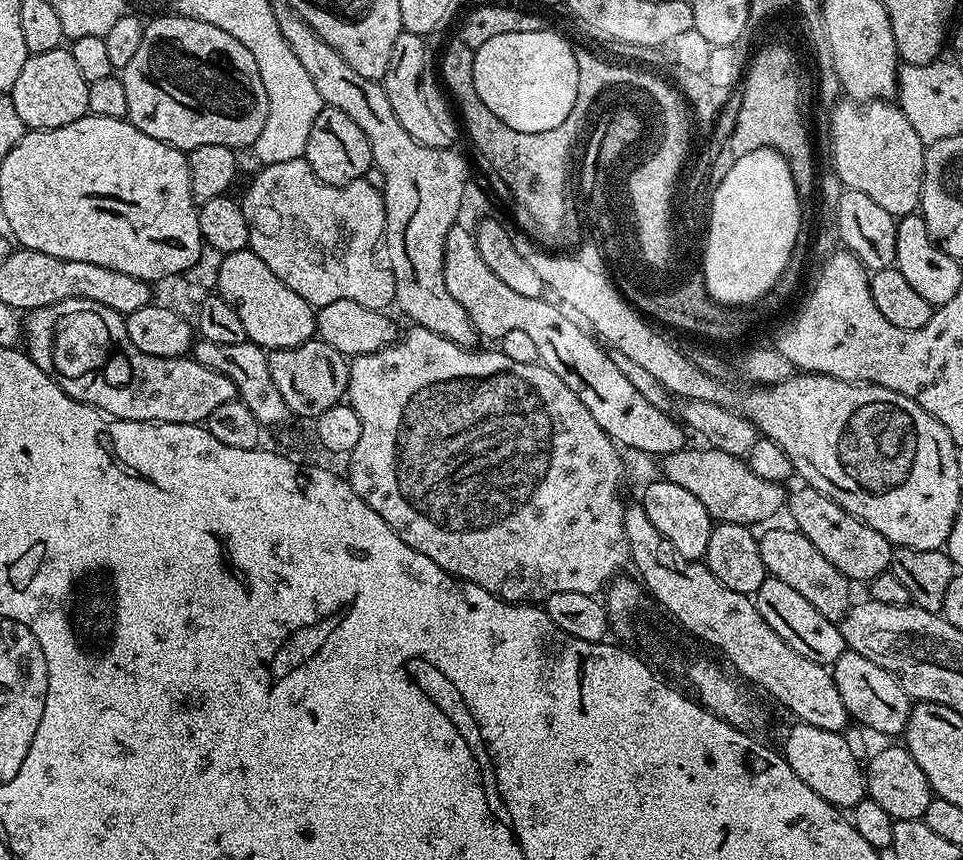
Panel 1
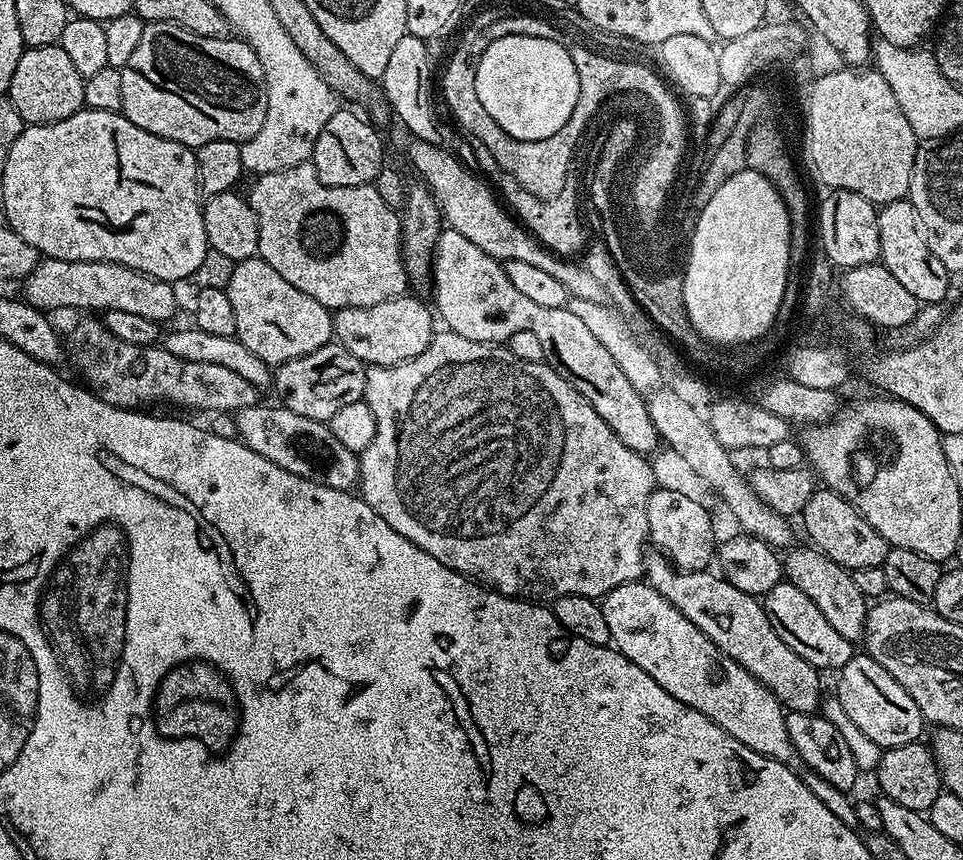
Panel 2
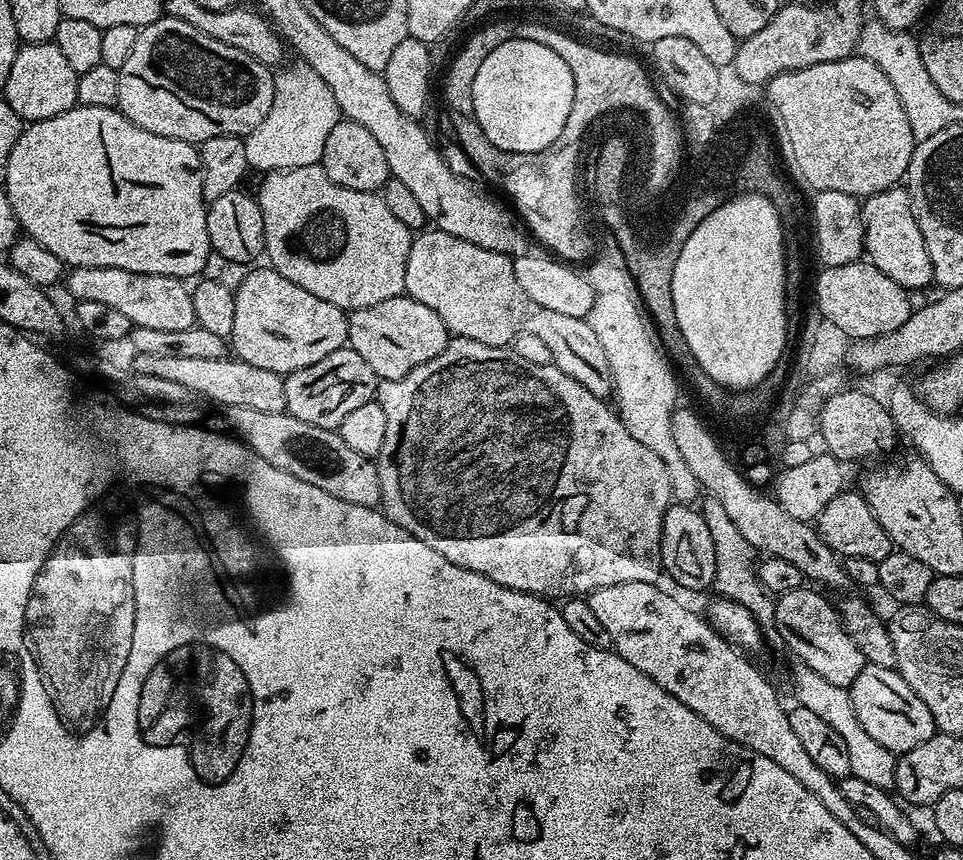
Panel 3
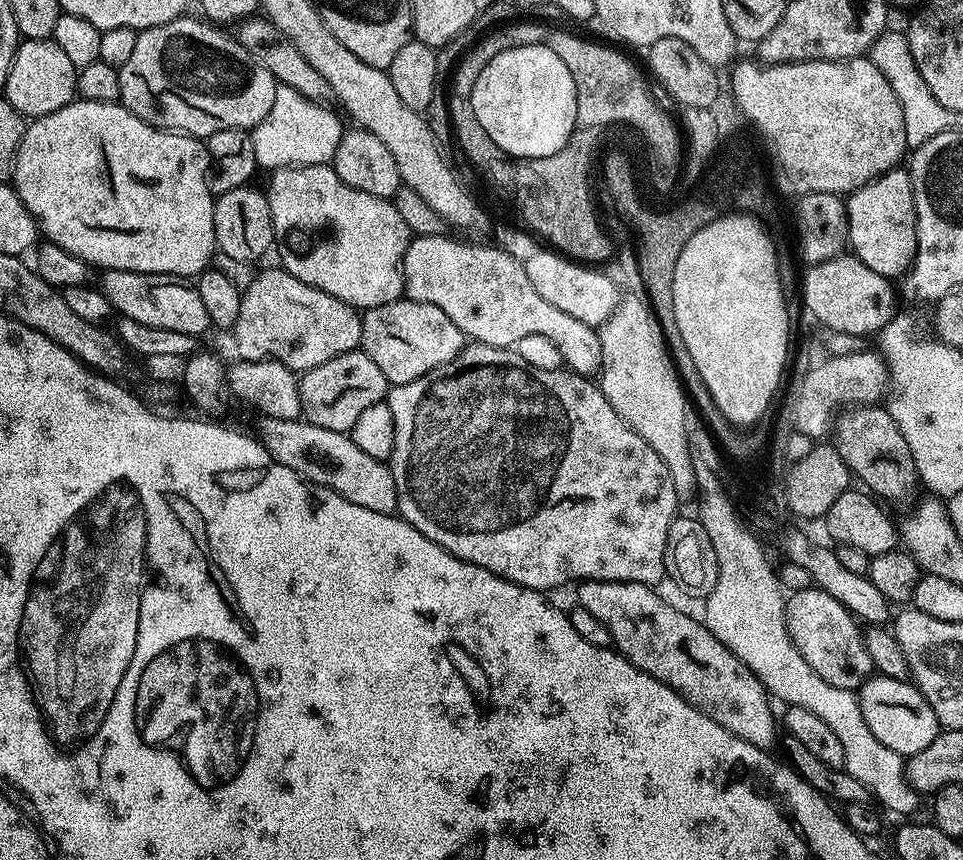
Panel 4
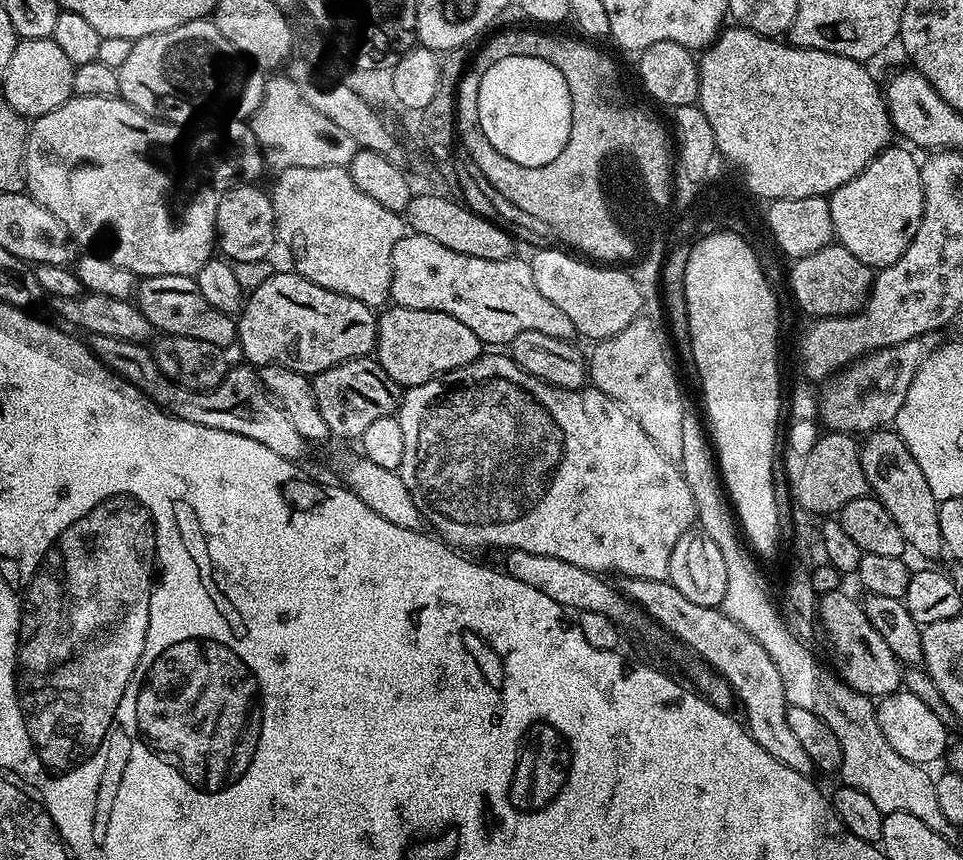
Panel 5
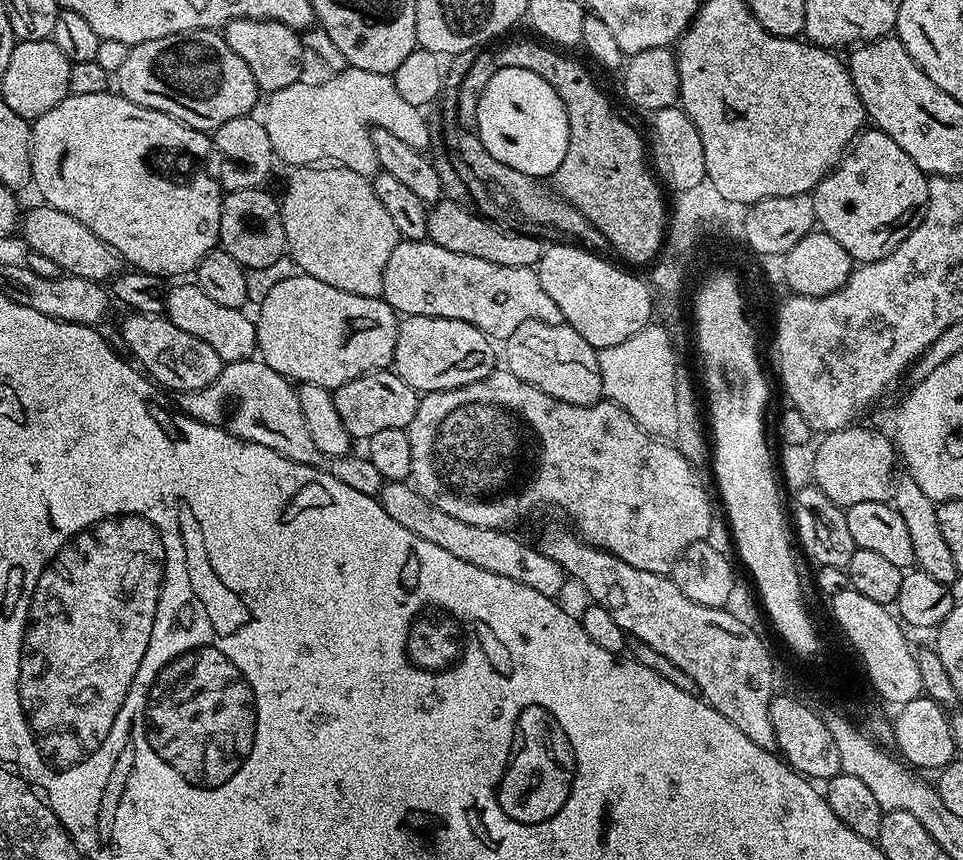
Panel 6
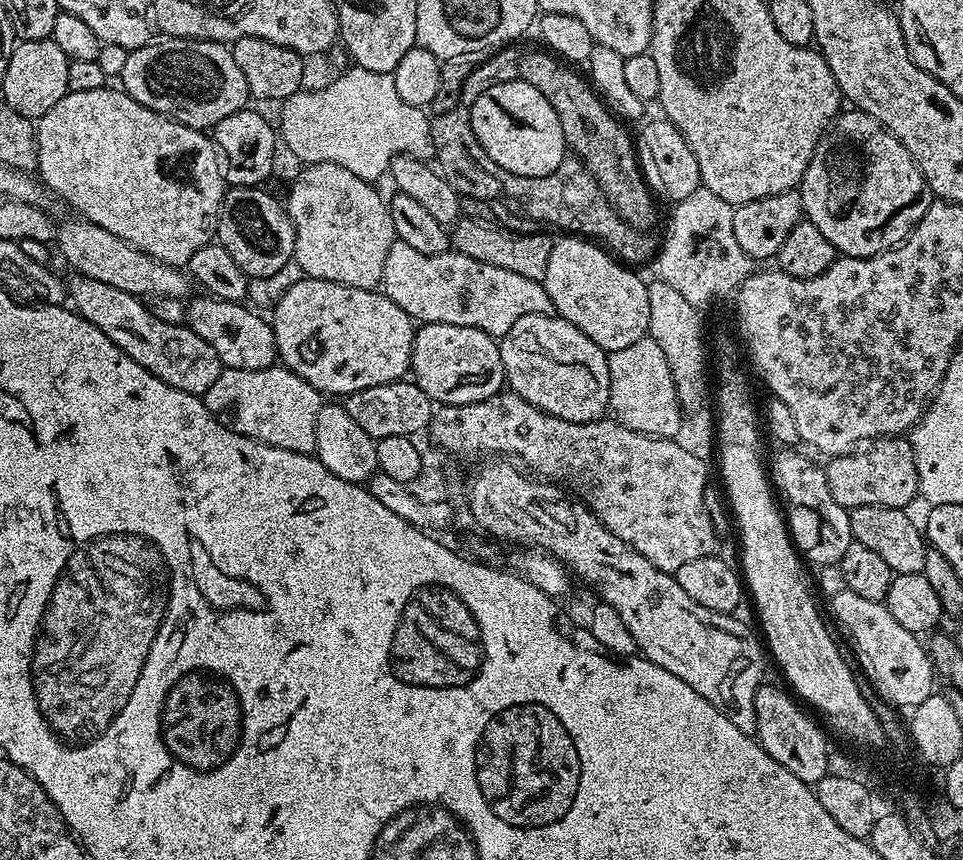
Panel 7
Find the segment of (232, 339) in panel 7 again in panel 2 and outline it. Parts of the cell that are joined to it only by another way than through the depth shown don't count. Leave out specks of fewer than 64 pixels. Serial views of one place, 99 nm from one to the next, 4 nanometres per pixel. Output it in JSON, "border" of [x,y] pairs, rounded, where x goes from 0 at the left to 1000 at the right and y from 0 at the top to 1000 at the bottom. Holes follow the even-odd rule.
{"border":[[[43,301],[39,309],[23,327],[23,347],[36,358],[54,365],[57,358],[92,358],[92,364],[107,365],[114,360],[128,360],[171,374],[183,363],[183,340],[173,326],[165,326],[119,307],[113,302],[52,302]]]}

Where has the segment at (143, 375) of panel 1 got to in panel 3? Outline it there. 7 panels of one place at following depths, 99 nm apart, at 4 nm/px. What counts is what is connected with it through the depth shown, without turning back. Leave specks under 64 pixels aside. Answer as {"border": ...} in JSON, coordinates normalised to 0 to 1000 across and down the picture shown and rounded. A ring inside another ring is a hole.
{"border":[[[144,410],[140,415],[140,431],[147,436],[163,436],[173,443],[185,444],[194,452],[204,455],[213,466],[239,472],[260,472],[263,477],[276,477],[279,481],[297,476],[297,453],[295,438],[288,433],[272,430],[272,426],[260,426],[244,416],[168,416],[164,412]]]}

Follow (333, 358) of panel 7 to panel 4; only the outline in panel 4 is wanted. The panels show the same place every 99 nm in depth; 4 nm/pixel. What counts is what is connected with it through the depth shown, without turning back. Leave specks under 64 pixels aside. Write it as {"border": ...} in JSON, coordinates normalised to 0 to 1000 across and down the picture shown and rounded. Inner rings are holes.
{"border":[[[286,310],[275,316],[274,313],[267,315],[264,328],[260,328],[249,345],[247,374],[243,383],[249,419],[288,419],[304,433],[315,435],[326,426],[334,426],[334,421],[343,421],[343,416],[356,409],[369,409],[374,405],[375,364],[371,359],[326,333],[318,333],[318,328],[309,328],[309,323],[295,315],[294,310]]]}

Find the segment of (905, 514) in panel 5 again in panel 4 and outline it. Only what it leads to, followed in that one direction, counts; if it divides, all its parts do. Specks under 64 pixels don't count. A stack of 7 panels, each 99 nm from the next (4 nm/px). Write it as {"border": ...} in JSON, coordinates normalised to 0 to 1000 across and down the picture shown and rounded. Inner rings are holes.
{"border":[[[897,472],[884,479],[887,480],[877,483],[866,498],[866,519],[874,528],[882,550],[915,583],[945,580],[953,569],[949,528],[945,528],[945,519],[941,519],[941,509],[937,509],[925,478],[918,472]]]}

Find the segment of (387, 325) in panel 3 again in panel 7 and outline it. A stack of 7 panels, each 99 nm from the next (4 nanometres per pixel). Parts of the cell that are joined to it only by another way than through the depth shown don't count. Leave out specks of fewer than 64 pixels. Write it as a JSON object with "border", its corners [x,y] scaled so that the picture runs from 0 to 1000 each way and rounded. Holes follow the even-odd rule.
{"border":[[[436,377],[431,383],[428,393],[428,427],[426,433],[430,438],[430,445],[457,472],[501,467],[510,460],[518,460],[525,447],[518,399],[501,384],[488,379]]]}

